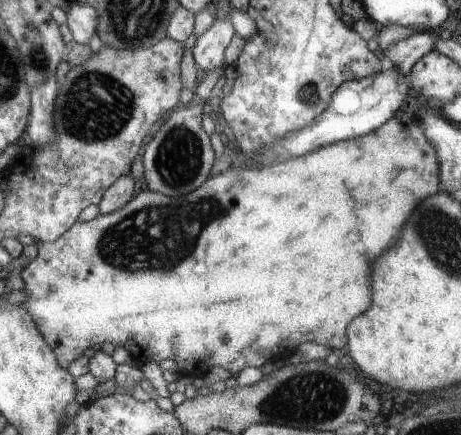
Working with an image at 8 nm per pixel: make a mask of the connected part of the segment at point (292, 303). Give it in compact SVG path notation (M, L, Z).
M392 116L385 124L382 124L377 130L368 132L366 135L361 135L358 137L353 137L345 140L345 142L337 142L337 144L329 144L329 146L323 146L323 148L316 148L315 150L309 151L304 155L299 155L298 157L287 158L285 161L273 162L271 164L265 164L263 167L259 166L244 166L244 167L233 167L223 172L216 174L216 177L209 177L199 188L196 188L193 192L189 194L171 198L167 195L162 195L161 193L154 193L147 188L142 188L138 191L137 196L132 198L127 205L120 208L118 211L106 214L99 215L95 219L88 222L76 222L63 237L59 237L55 242L37 242L38 255L30 264L26 264L22 268L22 279L25 284L23 290L27 292L27 300L22 303L22 308L26 311L29 311L29 314L32 314L32 319L36 323L36 326L40 329L40 333L45 337L45 342L48 342L48 345L56 353L56 358L61 359L61 366L65 366L67 371L69 366L71 366L77 358L85 354L87 348L93 348L95 344L111 343L115 346L123 346L129 351L129 354L140 362L146 361L155 361L161 362L161 360L173 360L176 364L176 372L179 373L182 377L193 377L198 380L204 378L206 374L212 370L214 366L221 366L221 368L226 368L230 370L233 375L236 375L240 370L243 370L248 367L257 367L260 368L269 360L277 358L277 356L289 356L299 344L303 342L317 342L317 344L323 344L327 348L332 348L335 351L348 346L348 334L345 334L345 330L348 330L349 322L363 314L365 310L369 310L373 302L373 290L372 290L372 280L371 280L371 266L375 262L375 258L379 258L381 254L387 252L387 248L391 248L393 244L397 244L399 236L401 236L401 230L405 226L405 222L409 220L411 212L417 208L419 202L423 202L425 198L433 196L441 192L440 184L440 159L438 158L436 147L433 142L426 137L425 130L422 127L421 120L418 122L411 122L411 124L405 124L403 120L398 120L397 116Z

